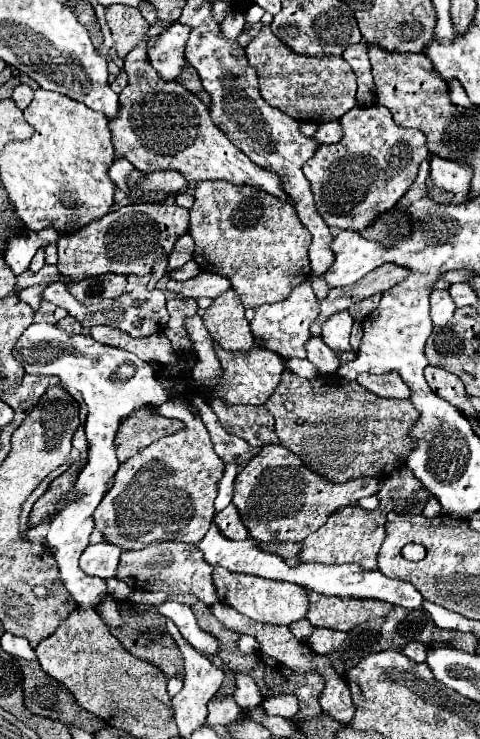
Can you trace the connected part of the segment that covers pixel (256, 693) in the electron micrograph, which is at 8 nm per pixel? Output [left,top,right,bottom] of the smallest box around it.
[232,674,262,712]

